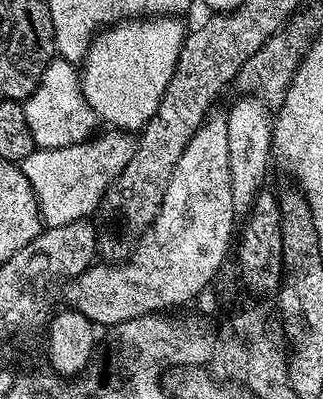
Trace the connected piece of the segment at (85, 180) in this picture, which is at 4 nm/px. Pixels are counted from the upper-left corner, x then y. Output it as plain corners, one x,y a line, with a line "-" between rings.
129,132
109,133
113,134
98,133
67,148
37,148
19,163
23,176
31,184
37,198
37,209
46,227
88,219
89,213
102,205
106,192
123,172
123,168
127,168
127,160
131,160
133,155
134,135

